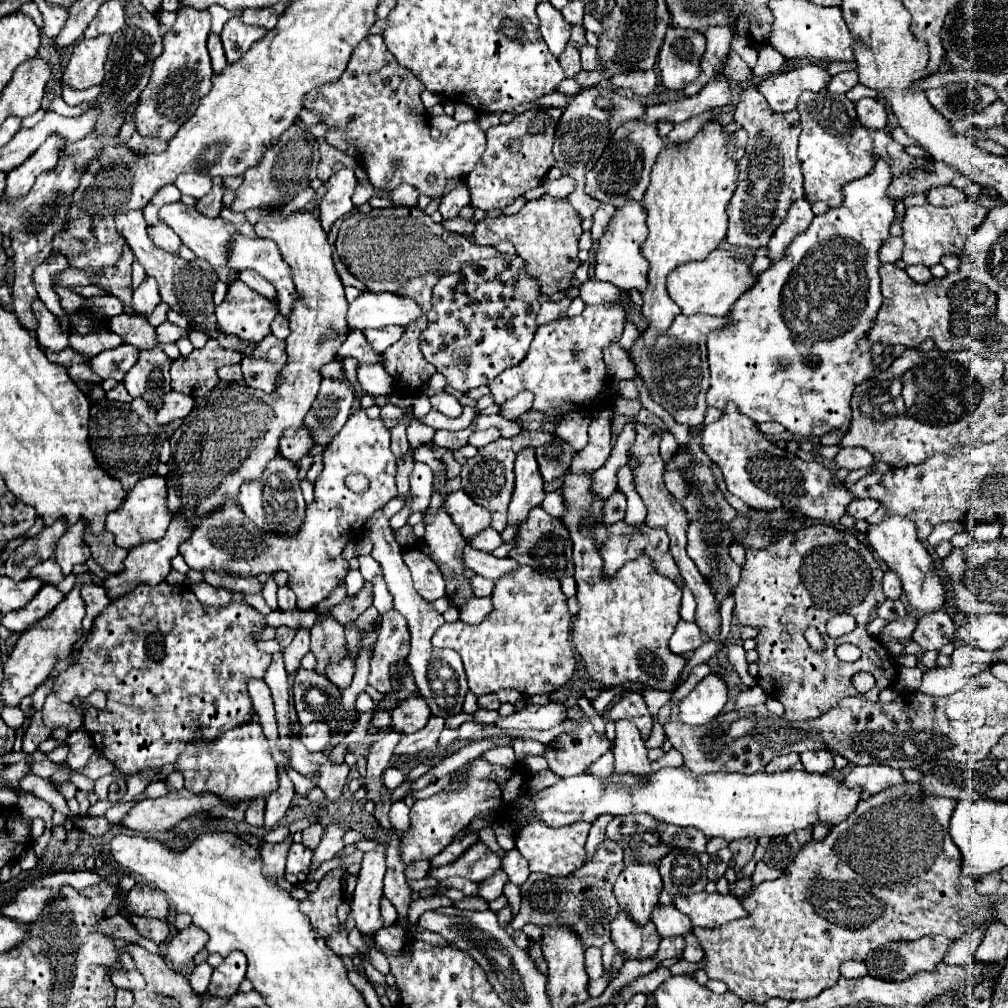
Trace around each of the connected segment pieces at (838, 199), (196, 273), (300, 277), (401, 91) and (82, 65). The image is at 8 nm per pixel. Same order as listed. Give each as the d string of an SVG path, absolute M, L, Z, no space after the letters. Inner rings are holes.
M828 89L818 93L802 93L798 99L798 113L800 113L800 147L798 147L798 161L802 165L804 175L804 191L808 201L824 201L832 209L840 207L844 201L842 187L848 181L860 179L872 173L874 163L878 159L888 161L892 167L892 177L908 175L912 169L926 169L928 159L912 159L906 151L884 131L866 129L854 111L854 103L846 95L834 95Z
M128 211L128 213L122 213L122 215L116 215L116 231L120 231L120 235L124 235L124 239L128 241L130 249L134 251L134 255L136 255L138 263L146 269L146 275L148 275L148 277L154 277L154 279L158 281L162 301L164 301L170 309L174 309L174 311L178 311L182 317L186 317L186 321L190 323L190 327L200 329L200 331L208 333L210 337L218 339L222 347L226 347L226 349L234 349L234 351L240 351L242 355L252 353L252 349L254 349L256 345L252 345L252 347L240 347L240 339L220 337L220 331L216 331L216 319L214 319L214 313L212 313L212 293L214 293L214 285L218 283L218 275L216 275L216 271L212 269L212 265L210 265L208 261L204 261L204 259L184 261L184 259L182 259L182 257L178 257L178 255L172 255L172 253L166 253L166 251L156 249L156 245L154 245L154 243L150 243L148 235L146 235L146 229L148 229L148 225L146 225L146 221L144 221L142 211Z
M268 205L262 211L264 215L254 225L256 235L272 239L280 247L284 261L292 267L298 293L302 295L288 317L288 361L280 371L278 391L266 393L266 399L256 399L248 387L216 387L216 391L208 393L204 399L196 399L192 415L188 415L172 435L172 457L168 461L170 473L166 475L168 507L172 513L182 513L192 529L198 527L204 515L222 507L224 501L236 499L244 479L260 477L272 455L276 455L282 433L290 427L302 425L304 415L318 395L322 381L318 369L336 359L336 351L348 335L344 333L348 331L348 301L344 297L344 285L334 269L332 249L326 241L320 219L306 209L282 217L282 205ZM328 327L334 327L340 333L340 339L332 339L332 343L322 341Z
M370 35L354 49L342 79L312 89L304 97L303 107L320 115L328 127L324 137L328 145L340 151L356 147L364 161L362 167L376 189L392 191L408 183L432 197L444 189L448 179L464 179L474 169L486 149L486 135L472 121L460 123L436 140L432 139L428 117L420 101L422 91L424 85L416 75L392 59L384 37ZM372 165L376 165L376 171ZM430 175L436 177L434 183L428 183Z
M110 35L80 39L74 45L74 53L70 57L68 67L63 71L62 85L80 91L92 85L100 85L104 79L104 63L106 63L110 39L112 39Z

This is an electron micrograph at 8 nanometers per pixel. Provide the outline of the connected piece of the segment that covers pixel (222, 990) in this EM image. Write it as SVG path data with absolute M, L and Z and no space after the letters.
M240 951L230 953L224 961L214 969L208 991L214 997L230 997L238 991L240 983L246 975L246 955Z

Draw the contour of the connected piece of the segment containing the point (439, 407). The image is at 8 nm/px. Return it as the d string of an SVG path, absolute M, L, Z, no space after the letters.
M442 391L438 395L432 395L430 403L432 403L434 411L444 413L446 417L458 417L462 413L462 405L458 403L458 399L452 397L452 395L448 395L446 391Z

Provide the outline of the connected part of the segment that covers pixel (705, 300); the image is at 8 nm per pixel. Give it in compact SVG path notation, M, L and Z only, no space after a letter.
M714 249L702 261L692 261L682 267L676 267L676 271L668 275L666 287L668 287L670 299L682 309L684 315L702 313L712 317L724 317L728 315L736 299L756 283L756 279L748 273L750 273L750 265L746 261L734 259L724 249Z

